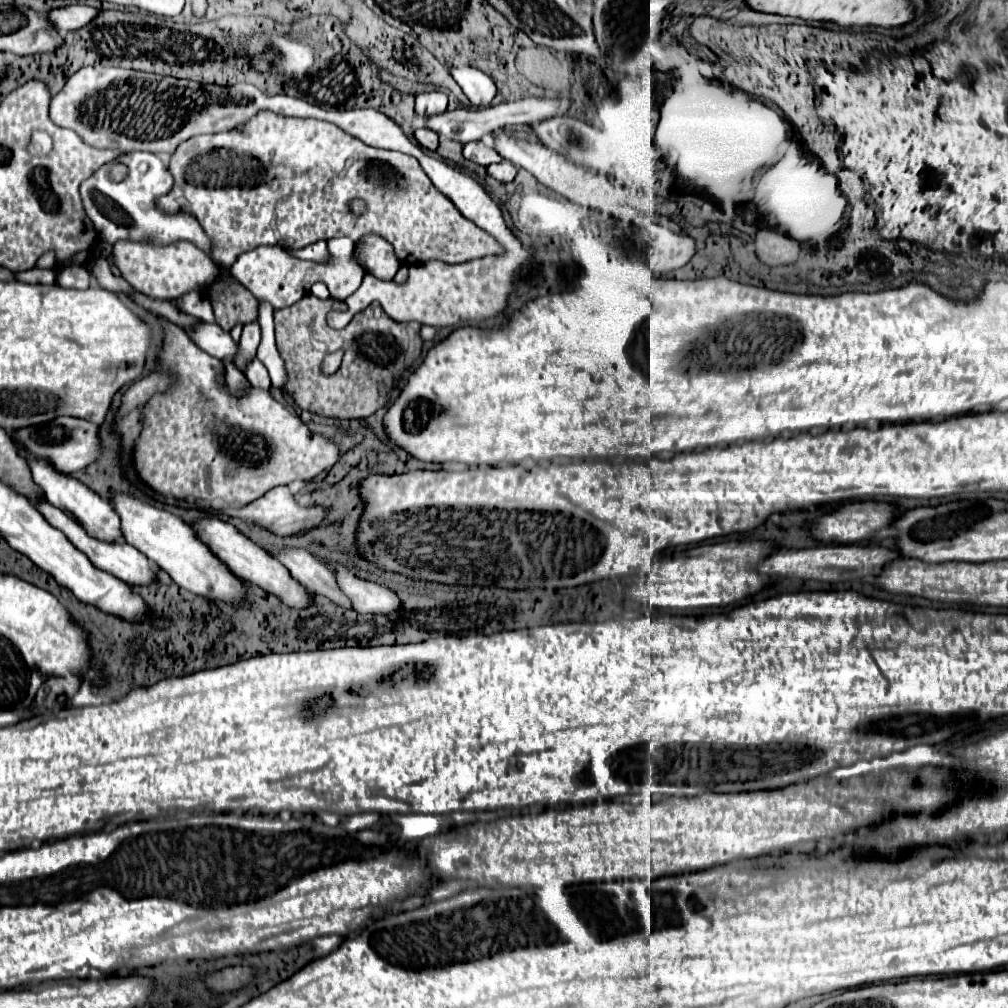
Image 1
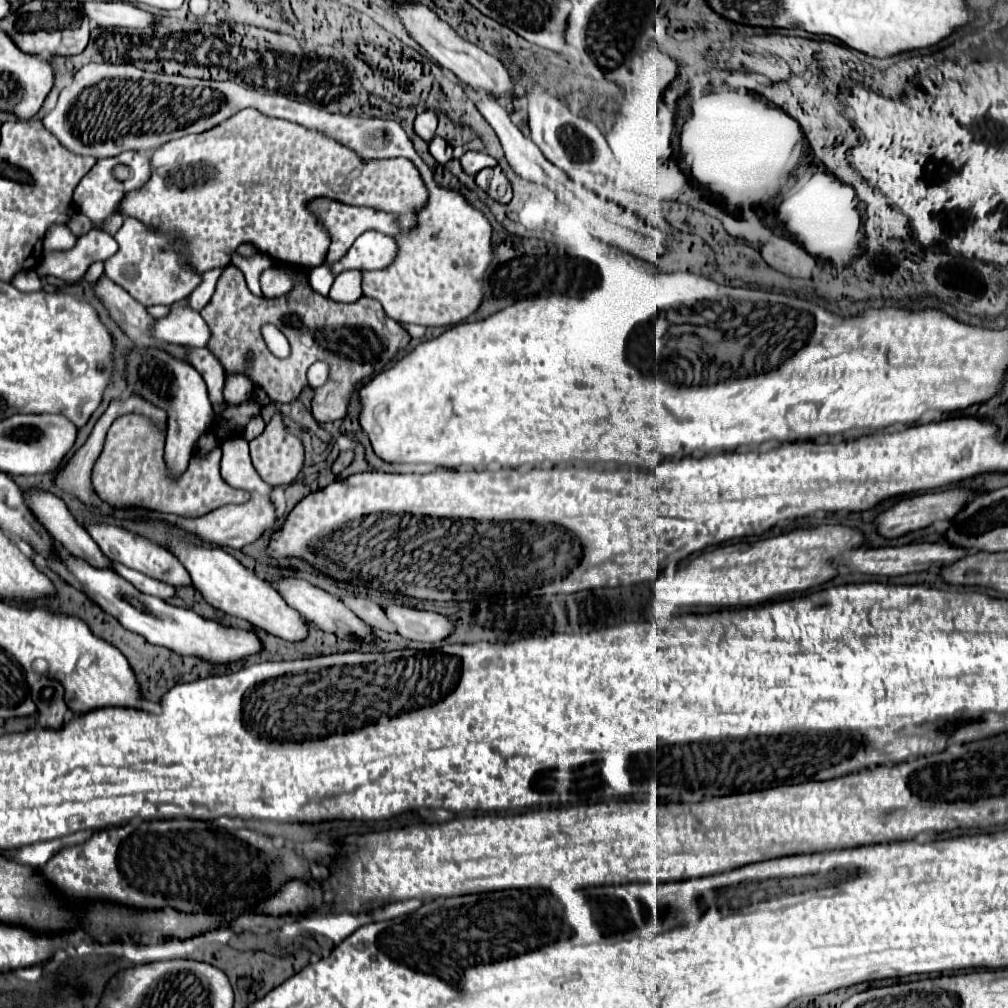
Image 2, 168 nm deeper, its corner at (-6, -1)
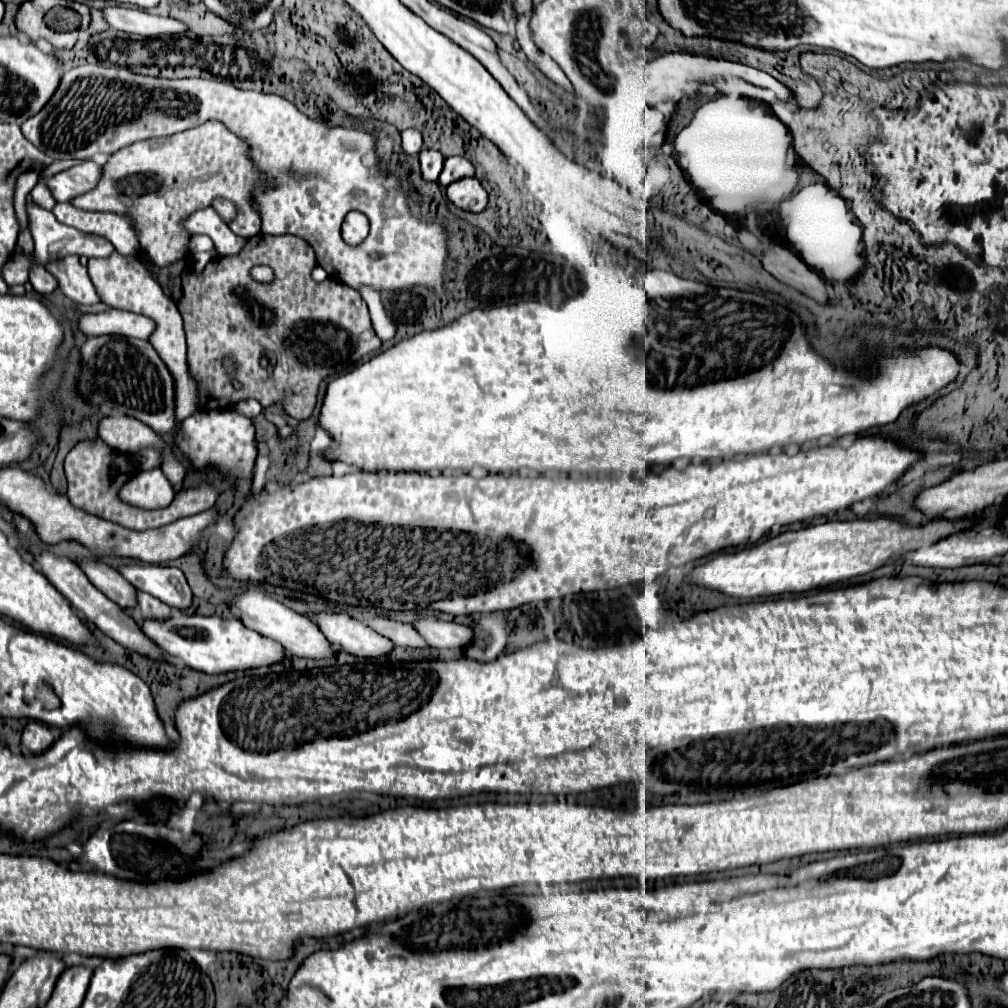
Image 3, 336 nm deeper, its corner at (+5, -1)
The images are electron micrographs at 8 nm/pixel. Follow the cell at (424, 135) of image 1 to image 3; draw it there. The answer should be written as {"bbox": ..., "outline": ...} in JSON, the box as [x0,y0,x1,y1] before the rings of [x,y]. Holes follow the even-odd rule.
{"bbox":[418,147,444,181],"outline":[[[424,147],[418,155],[420,155],[420,167],[422,167],[424,179],[428,179],[428,181],[438,181],[438,175],[440,175],[442,165],[444,165],[442,153]]]}

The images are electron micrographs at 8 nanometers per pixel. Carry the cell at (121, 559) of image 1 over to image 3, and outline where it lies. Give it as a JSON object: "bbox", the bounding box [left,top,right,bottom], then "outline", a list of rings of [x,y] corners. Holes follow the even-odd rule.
{"bbox":[136,591,172,617],"outline":[[[136,591],[136,601],[138,601],[138,607],[144,617],[170,617],[172,615],[172,609],[166,603],[162,603],[160,599],[152,597],[150,593]]]}

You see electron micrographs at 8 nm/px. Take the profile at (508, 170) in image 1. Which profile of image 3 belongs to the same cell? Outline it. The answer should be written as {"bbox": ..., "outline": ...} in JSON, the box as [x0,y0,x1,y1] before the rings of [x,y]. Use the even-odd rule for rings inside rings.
{"bbox":[446,177,488,213],"outline":[[[476,177],[460,179],[452,185],[448,185],[446,195],[456,207],[466,209],[466,211],[476,213],[476,211],[484,211],[488,207],[488,193]]]}

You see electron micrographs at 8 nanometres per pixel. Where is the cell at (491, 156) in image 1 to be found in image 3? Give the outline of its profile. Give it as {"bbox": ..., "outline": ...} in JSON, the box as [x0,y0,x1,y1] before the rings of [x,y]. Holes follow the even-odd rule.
{"bbox":[440,157,474,185],"outline":[[[448,157],[444,161],[444,169],[440,173],[440,183],[442,185],[450,185],[458,179],[464,179],[464,177],[472,177],[474,175],[474,165],[466,159],[466,157]]]}

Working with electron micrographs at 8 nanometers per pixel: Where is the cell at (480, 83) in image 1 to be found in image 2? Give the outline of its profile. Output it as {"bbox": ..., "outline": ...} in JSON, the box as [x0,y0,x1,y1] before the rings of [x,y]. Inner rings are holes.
{"bbox":[475,97,563,187],"outline":[[[489,97],[489,99],[481,99],[481,101],[475,103],[475,105],[477,105],[479,113],[487,119],[487,123],[495,129],[495,133],[497,133],[497,137],[499,137],[499,141],[501,141],[501,147],[503,147],[503,151],[505,151],[507,163],[511,165],[511,169],[513,169],[521,179],[527,179],[527,181],[531,181],[531,183],[541,183],[541,185],[547,185],[547,187],[551,187],[551,185],[555,187],[555,183],[563,181],[563,179],[561,179],[563,173],[543,157],[543,153],[537,149],[537,145],[535,145],[531,139],[527,139],[527,137],[519,131],[517,125],[511,123],[507,111],[505,111],[495,99],[491,99],[491,97]]]}

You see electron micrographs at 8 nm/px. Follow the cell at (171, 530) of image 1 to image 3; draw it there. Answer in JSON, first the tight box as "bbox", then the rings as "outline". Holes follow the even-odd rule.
{"bbox":[230,587,334,659],"outline":[[[250,587],[250,589],[242,589],[230,603],[230,609],[236,611],[234,615],[248,627],[258,631],[260,635],[278,641],[288,655],[296,655],[296,657],[310,657],[310,659],[324,659],[334,655],[332,645],[328,643],[328,639],[320,633],[320,629],[306,617],[300,615],[292,609],[288,609],[286,605],[282,605],[280,601],[276,601],[274,597],[270,597],[266,591]]]}

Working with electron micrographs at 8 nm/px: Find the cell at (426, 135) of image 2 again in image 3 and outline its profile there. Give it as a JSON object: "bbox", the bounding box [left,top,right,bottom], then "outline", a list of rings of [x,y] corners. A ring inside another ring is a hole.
{"bbox":[402,129,422,155],"outline":[[[418,129],[402,131],[402,147],[410,155],[418,155],[422,149],[422,133]]]}

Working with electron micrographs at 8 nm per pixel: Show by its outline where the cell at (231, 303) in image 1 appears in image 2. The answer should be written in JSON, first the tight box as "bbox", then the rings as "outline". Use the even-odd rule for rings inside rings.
{"bbox":[201,265,411,423],"outline":[[[227,265],[227,269],[223,269],[211,301],[201,309],[201,317],[207,321],[207,325],[211,329],[211,345],[207,345],[207,347],[215,353],[215,357],[223,365],[225,375],[227,373],[247,373],[251,377],[251,383],[255,387],[263,389],[273,403],[295,401],[299,397],[301,389],[307,385],[307,377],[305,377],[307,369],[315,361],[325,361],[329,365],[329,379],[325,385],[315,389],[315,397],[313,397],[313,417],[319,423],[343,419],[347,415],[349,395],[353,393],[355,385],[363,377],[373,375],[379,367],[385,367],[385,363],[395,359],[397,353],[403,351],[411,341],[407,331],[397,321],[387,317],[383,307],[379,305],[379,301],[375,301],[371,297],[363,295],[361,301],[355,301],[355,303],[337,303],[329,297],[315,293],[307,281],[303,285],[295,285],[295,289],[291,289],[291,293],[287,293],[287,297],[275,297],[275,299],[257,297],[247,289],[243,273],[233,265]],[[265,323],[277,325],[277,329],[287,337],[287,341],[291,345],[291,355],[287,359],[277,359],[269,351],[265,351],[265,343],[261,337],[261,325],[265,325]],[[247,351],[253,351],[251,367],[245,363]]]}

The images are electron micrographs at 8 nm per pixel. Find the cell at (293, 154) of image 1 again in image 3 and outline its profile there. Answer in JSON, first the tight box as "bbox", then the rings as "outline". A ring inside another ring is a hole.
{"bbox":[70,121,266,267],"outline":[[[206,121],[194,129],[188,129],[170,137],[138,141],[116,151],[110,157],[110,161],[104,165],[104,181],[100,181],[100,185],[92,189],[92,193],[84,193],[84,197],[76,197],[76,201],[70,201],[70,203],[84,211],[108,211],[108,213],[118,213],[128,217],[134,225],[142,251],[152,259],[154,265],[168,267],[182,261],[190,251],[190,233],[186,231],[184,221],[192,213],[212,207],[214,199],[228,199],[236,205],[236,217],[230,221],[230,229],[236,235],[250,239],[262,233],[262,217],[254,197],[254,191],[262,187],[262,181],[266,181],[266,177],[260,175],[258,167],[254,165],[250,157],[248,141],[232,133],[220,121]]]}

